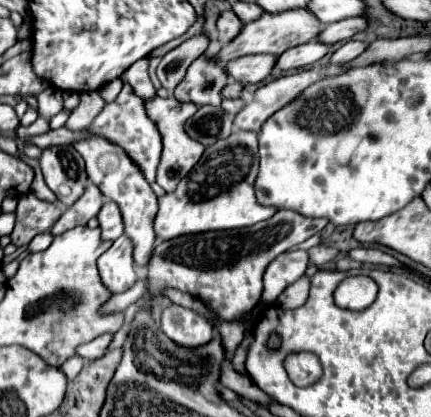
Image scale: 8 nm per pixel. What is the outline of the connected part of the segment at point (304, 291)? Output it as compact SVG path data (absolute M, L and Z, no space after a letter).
M300 277L296 283L292 283L290 287L284 289L284 293L276 299L278 307L286 307L286 309L294 309L300 307L306 297L308 297L308 287L310 287L310 279L308 277Z

